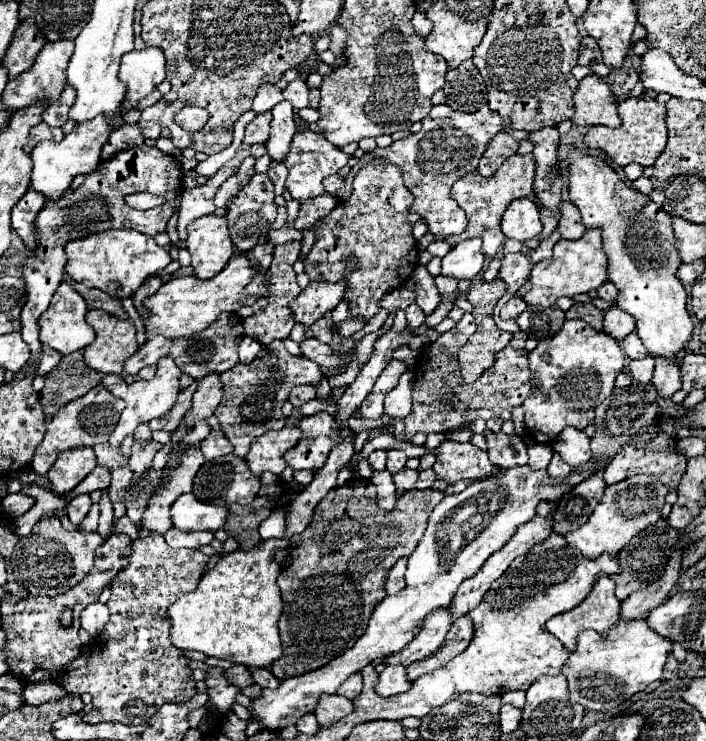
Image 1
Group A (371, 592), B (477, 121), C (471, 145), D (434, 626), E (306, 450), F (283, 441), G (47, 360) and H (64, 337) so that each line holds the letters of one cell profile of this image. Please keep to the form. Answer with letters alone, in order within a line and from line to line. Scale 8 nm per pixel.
A
B C
D
E
F
G
H

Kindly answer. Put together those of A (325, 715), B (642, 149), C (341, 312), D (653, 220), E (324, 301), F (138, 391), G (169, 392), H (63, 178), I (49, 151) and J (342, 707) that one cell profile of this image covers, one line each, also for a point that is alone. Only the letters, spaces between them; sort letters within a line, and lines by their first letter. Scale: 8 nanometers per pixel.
A J
B
C
D
E
F G
H I

